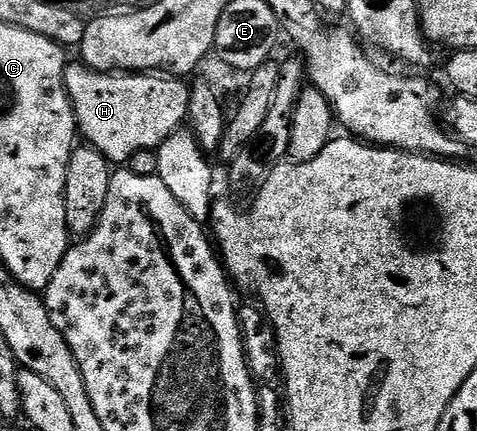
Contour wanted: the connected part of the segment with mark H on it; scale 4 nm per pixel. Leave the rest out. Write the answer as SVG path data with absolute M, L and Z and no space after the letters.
M72 61L65 68L65 88L75 109L75 124L82 141L101 151L112 164L127 164L137 152L158 150L159 145L174 130L186 123L190 85L175 76L160 76L155 72L104 72L90 70L82 61Z

